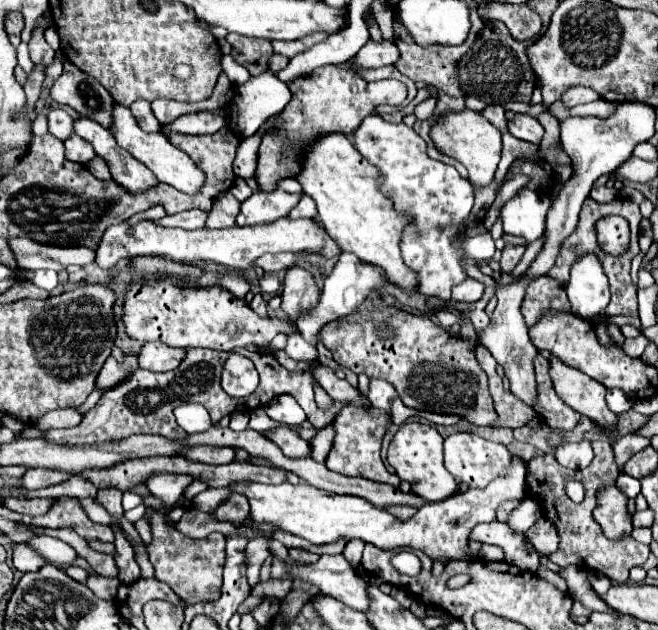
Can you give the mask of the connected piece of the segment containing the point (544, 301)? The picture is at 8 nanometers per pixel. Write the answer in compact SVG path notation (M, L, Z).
M542 276L542 278L534 280L532 286L528 286L528 292L526 292L524 304L522 304L522 316L524 316L526 324L534 324L536 316L540 316L540 312L544 308L570 310L562 284L558 284L550 276Z

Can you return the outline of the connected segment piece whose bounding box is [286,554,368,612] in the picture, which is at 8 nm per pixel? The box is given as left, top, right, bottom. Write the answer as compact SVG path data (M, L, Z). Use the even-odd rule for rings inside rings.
M324 554L314 564L286 562L286 568L288 568L292 580L308 582L308 584L320 588L322 594L334 596L336 600L340 600L360 612L364 612L364 608L368 608L368 596L364 592L364 582L356 576L354 568L346 562L346 558L342 554L340 556Z

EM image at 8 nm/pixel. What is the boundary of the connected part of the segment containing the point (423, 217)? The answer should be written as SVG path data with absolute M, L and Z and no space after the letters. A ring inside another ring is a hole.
M370 114L350 134L350 140L356 150L378 168L378 188L394 202L394 210L410 218L404 226L400 248L404 264L416 274L418 292L450 300L452 286L468 278L466 262L492 258L496 250L490 234L474 240L466 236L464 222L474 206L472 184L462 178L454 166L430 158L422 136L406 124L392 124L378 114Z

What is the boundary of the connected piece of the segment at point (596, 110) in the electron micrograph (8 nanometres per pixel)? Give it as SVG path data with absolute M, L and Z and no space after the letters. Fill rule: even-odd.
M604 98L590 102L590 104L580 104L570 108L570 116L596 116L596 118L608 118L614 114L614 110L618 108L616 102L608 102Z

